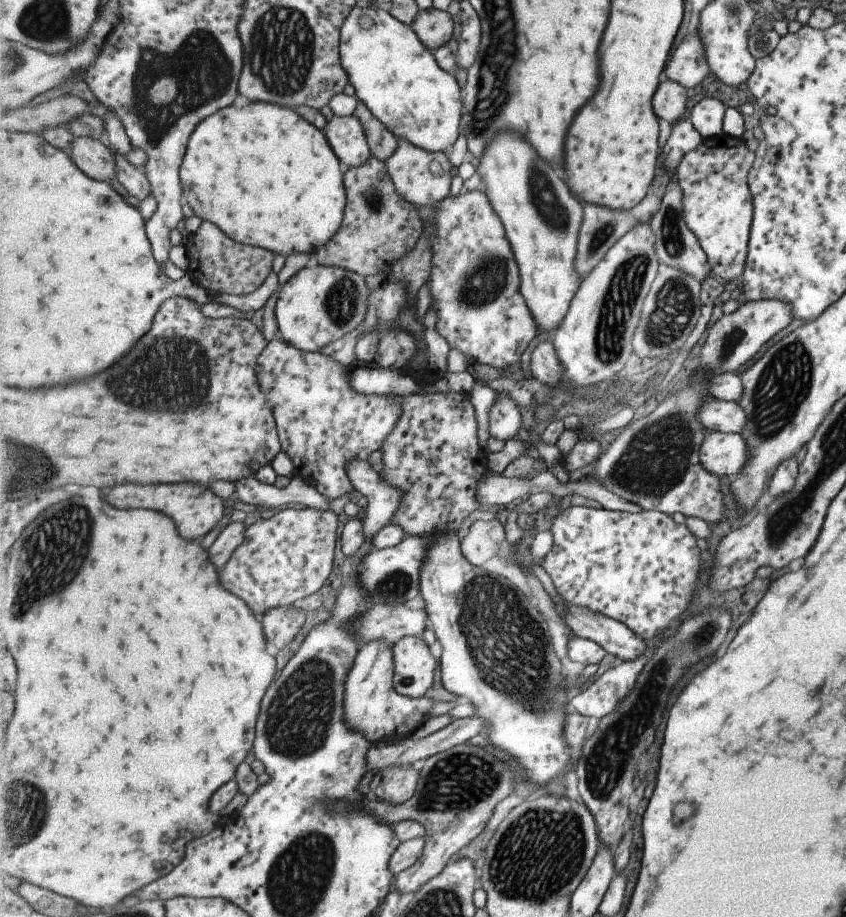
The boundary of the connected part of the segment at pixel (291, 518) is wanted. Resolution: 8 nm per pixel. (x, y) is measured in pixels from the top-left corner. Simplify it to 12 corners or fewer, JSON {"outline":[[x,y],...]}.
{"outline":[[290,506],[246,528],[220,570],[256,614],[333,572],[334,510]]}

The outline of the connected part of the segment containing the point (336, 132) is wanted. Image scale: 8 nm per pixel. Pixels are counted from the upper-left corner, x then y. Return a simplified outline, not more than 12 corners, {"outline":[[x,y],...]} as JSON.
{"outline":[[355,114],[333,116],[324,133],[344,167],[373,158]]}

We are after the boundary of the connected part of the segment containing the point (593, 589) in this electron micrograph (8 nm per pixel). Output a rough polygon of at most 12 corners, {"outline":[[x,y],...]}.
{"outline":[[570,506],[542,562],[558,594],[657,636],[701,550],[658,510]]}

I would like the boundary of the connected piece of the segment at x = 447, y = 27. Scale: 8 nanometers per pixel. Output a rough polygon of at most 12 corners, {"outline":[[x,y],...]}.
{"outline":[[423,9],[413,28],[431,50],[454,39],[453,18]]}

